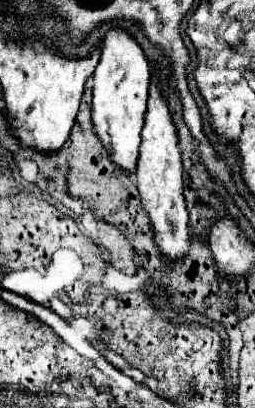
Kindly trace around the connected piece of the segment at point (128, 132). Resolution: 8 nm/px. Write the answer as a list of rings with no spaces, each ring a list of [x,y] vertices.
[[[111,29],[105,37],[105,47],[95,69],[95,93],[91,105],[91,123],[93,131],[111,155],[113,163],[119,165],[127,175],[131,175],[137,167],[141,129],[147,113],[147,97],[149,97],[149,65],[143,49],[135,43],[135,39],[119,29]]]

